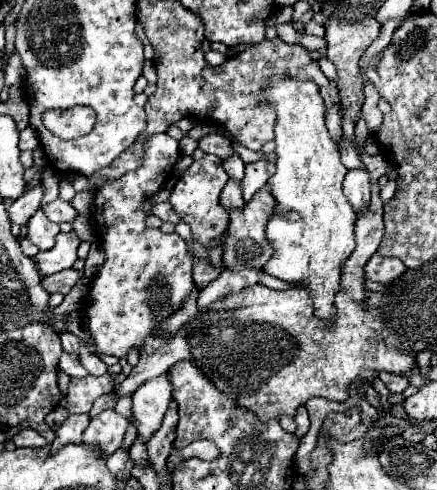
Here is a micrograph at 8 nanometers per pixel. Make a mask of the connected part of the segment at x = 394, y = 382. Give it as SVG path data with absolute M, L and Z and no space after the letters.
M381 372L381 374L379 374L379 380L389 388L389 392L403 392L403 390L409 386L407 376L395 376L395 374Z

